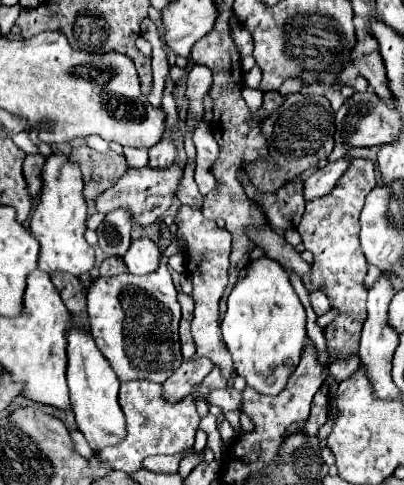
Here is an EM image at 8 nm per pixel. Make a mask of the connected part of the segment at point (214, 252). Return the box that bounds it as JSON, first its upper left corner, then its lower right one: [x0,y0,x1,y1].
[177,206,233,378]

